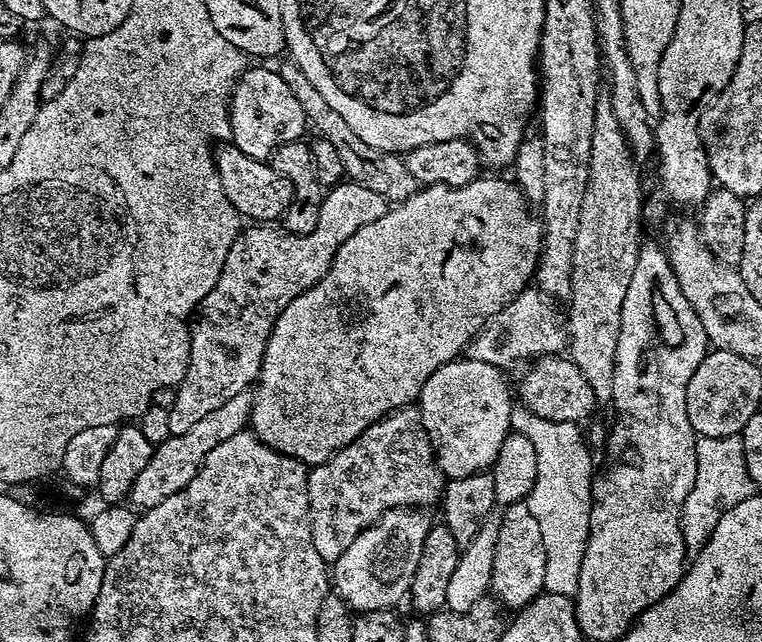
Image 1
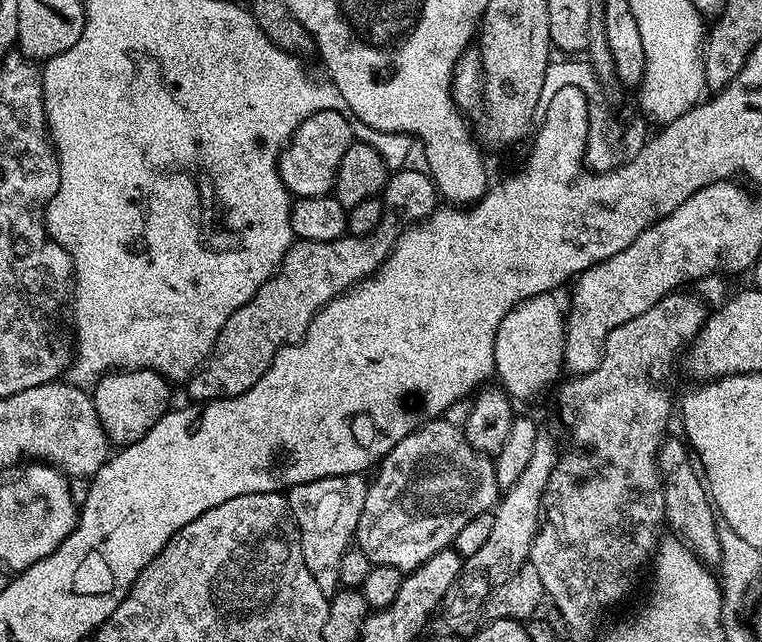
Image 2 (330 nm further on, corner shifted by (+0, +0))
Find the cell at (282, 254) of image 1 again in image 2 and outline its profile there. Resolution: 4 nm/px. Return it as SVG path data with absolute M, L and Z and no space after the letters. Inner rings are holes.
M409 166L393 171L388 177L388 184L383 190L382 201L384 200L384 213L380 216L380 225L376 232L369 236L352 236L345 234L339 236L337 240L330 242L310 242L309 240L296 240L288 247L288 252L284 255L284 261L280 264L280 269L276 275L270 277L265 284L257 290L254 298L246 302L238 310L226 318L226 326L218 334L216 344L207 360L196 369L191 380L187 381L186 388L193 396L193 401L207 402L210 400L229 400L235 396L240 396L243 392L248 392L262 374L274 362L274 354L285 344L294 344L306 334L310 322L321 310L323 310L332 299L340 296L354 284L359 284L361 280L375 276L376 271L384 265L384 259L392 252L392 248L398 242L398 238L404 233L405 228L425 220L430 213L436 211L438 207L438 189L432 183L431 176L427 171L420 172L415 166Z

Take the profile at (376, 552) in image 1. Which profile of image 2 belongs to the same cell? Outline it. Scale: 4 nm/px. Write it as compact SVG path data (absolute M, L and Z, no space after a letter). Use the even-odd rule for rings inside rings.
M448 418L426 420L406 434L398 446L388 451L375 472L376 477L371 477L368 486L354 540L373 566L396 567L403 574L422 566L434 558L434 554L445 551L458 530L462 530L470 518L478 518L478 514L489 511L502 492L496 481L493 457L485 452L476 452L463 431L457 425L455 428Z

